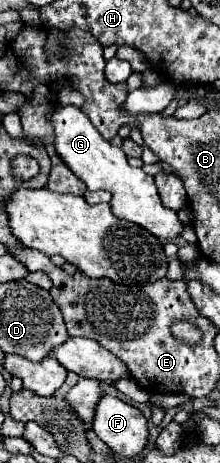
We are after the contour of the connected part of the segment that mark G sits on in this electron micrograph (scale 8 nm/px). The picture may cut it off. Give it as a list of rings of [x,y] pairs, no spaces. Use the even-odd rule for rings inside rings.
[[[59,107],[53,113],[53,127],[55,149],[59,157],[67,163],[69,169],[73,169],[73,173],[77,173],[77,177],[81,177],[89,191],[103,189],[111,193],[111,211],[119,219],[137,223],[139,227],[147,229],[149,233],[161,239],[175,239],[183,233],[185,225],[179,221],[177,213],[161,205],[153,175],[147,175],[143,169],[131,167],[127,163],[127,155],[123,153],[123,149],[113,147],[109,141],[105,141],[79,107]]]

